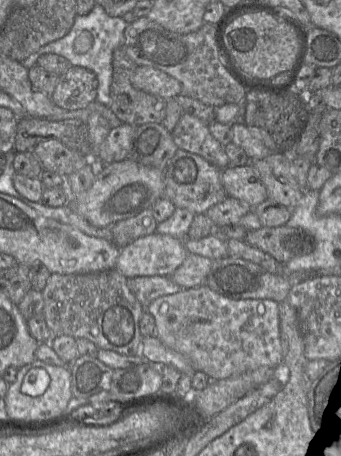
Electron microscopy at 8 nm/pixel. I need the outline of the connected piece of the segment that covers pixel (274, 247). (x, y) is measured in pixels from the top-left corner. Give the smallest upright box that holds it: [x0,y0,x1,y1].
[245,225,315,264]

